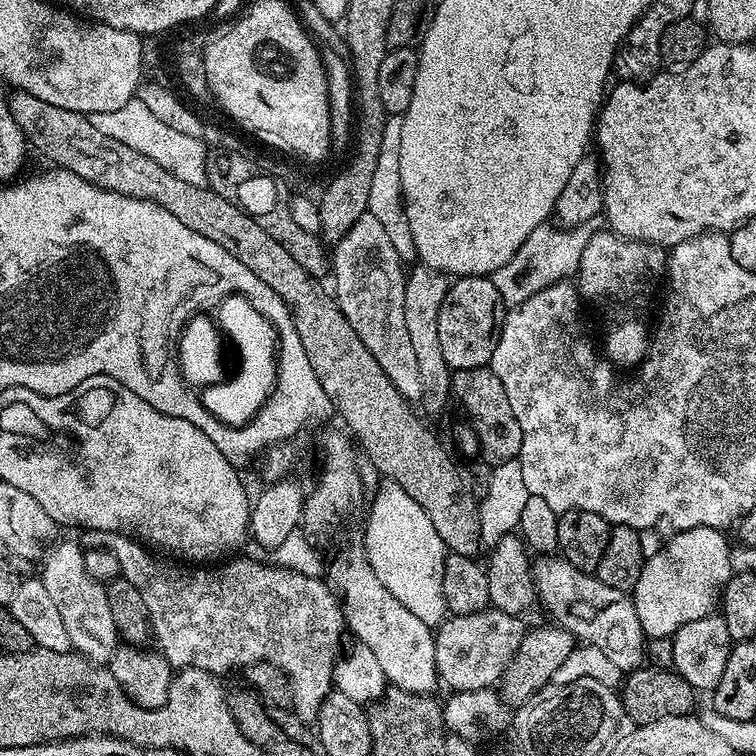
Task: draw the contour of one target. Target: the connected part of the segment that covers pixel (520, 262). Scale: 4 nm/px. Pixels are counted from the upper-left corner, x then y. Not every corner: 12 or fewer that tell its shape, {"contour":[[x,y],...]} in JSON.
{"contour":[[597,221],[538,226],[490,278],[505,305],[579,273]]}

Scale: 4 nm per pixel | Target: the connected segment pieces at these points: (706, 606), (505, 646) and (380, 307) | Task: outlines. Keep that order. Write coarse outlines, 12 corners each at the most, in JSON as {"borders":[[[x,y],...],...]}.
{"borders":[[[710,526],[677,531],[632,593],[645,637],[717,611],[732,548]],[[491,606],[435,629],[452,690],[499,685],[526,631]],[[377,218],[335,244],[336,301],[408,401],[424,395],[406,268]]]}

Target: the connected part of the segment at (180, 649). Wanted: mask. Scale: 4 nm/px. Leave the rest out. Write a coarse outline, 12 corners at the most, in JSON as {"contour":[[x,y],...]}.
{"contour":[[85,529],[145,597],[173,669],[265,660],[315,721],[346,632],[327,579],[172,566]]}

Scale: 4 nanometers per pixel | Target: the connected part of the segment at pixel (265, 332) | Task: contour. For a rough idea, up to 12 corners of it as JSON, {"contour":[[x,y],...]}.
{"contour":[[239,293],[217,307],[236,342],[232,378],[203,405],[227,427],[256,416],[275,387],[278,337]]}

